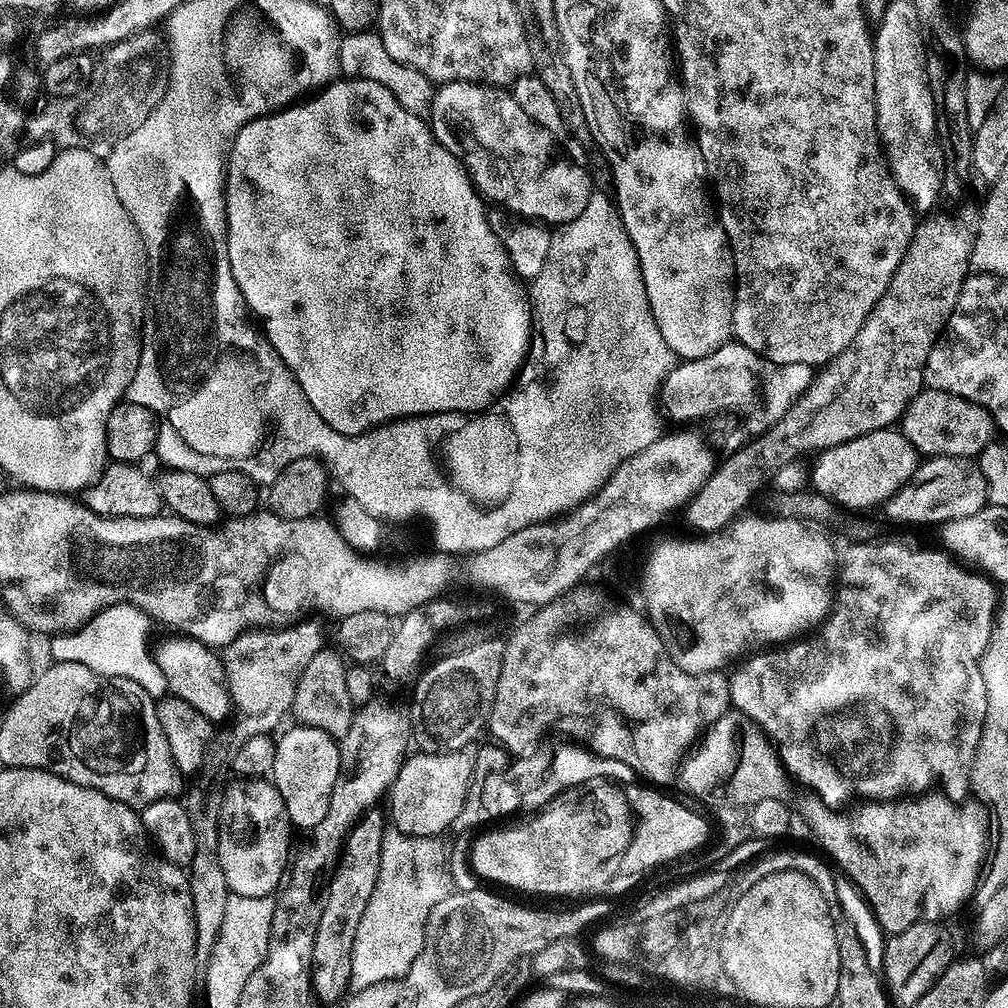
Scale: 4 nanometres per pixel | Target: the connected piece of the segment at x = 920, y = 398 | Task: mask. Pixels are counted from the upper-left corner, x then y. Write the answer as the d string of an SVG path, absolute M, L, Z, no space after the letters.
M925 387L917 391L905 405L904 419L906 424L901 425L900 431L912 447L924 456L967 456L977 457L984 446L991 441L994 425L992 418L984 408L958 395L950 395L946 391L937 388Z

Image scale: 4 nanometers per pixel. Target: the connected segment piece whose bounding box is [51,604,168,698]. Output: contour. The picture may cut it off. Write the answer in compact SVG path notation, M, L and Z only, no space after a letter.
M118 604L103 608L75 632L56 634L51 637L52 657L57 664L81 664L103 676L126 678L138 682L146 694L160 698L168 692L168 682L160 669L157 657L148 649L148 631L153 621L141 608L133 604Z

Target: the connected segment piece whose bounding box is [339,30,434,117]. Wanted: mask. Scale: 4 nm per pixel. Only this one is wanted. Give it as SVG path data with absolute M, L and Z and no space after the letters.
M365 30L343 35L339 46L339 66L340 72L347 79L378 81L380 85L386 86L398 102L416 116L427 117L431 113L432 93L434 91L431 79L417 68L410 67L409 64L400 63L397 59L392 58L390 53L387 52L379 33Z

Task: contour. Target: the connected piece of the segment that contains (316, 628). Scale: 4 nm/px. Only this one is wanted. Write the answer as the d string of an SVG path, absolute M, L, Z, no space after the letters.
M310 618L287 626L249 628L223 649L228 689L232 694L235 713L240 714L236 728L241 737L275 733L281 727L279 724L289 719L302 674L306 666L310 666L314 654L318 654L326 644L323 626L316 620L307 619Z

